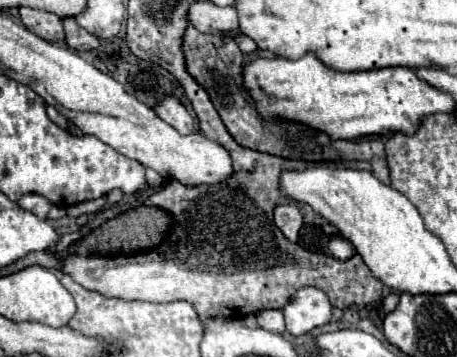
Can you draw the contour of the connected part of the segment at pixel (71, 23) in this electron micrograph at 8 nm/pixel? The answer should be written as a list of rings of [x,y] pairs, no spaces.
[[[65,18],[65,34],[67,34],[67,44],[69,48],[77,50],[77,52],[85,52],[85,50],[95,50],[99,48],[99,38],[93,36],[91,32],[87,32],[85,28],[77,26],[77,22],[73,18]]]

